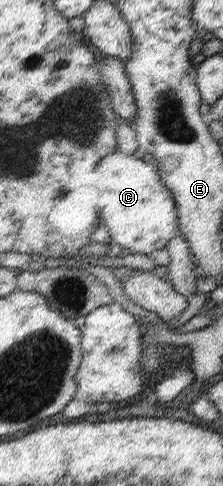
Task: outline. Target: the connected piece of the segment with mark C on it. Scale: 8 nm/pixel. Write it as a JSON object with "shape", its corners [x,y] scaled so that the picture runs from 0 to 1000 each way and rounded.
{"shape":[[[529,309],[475,321],[439,354],[457,374],[430,414],[457,426],[457,463],[493,473],[498,498],[601,521],[655,523],[762,506],[771,490],[807,475],[807,442],[785,399],[735,374],[713,340]]]}

